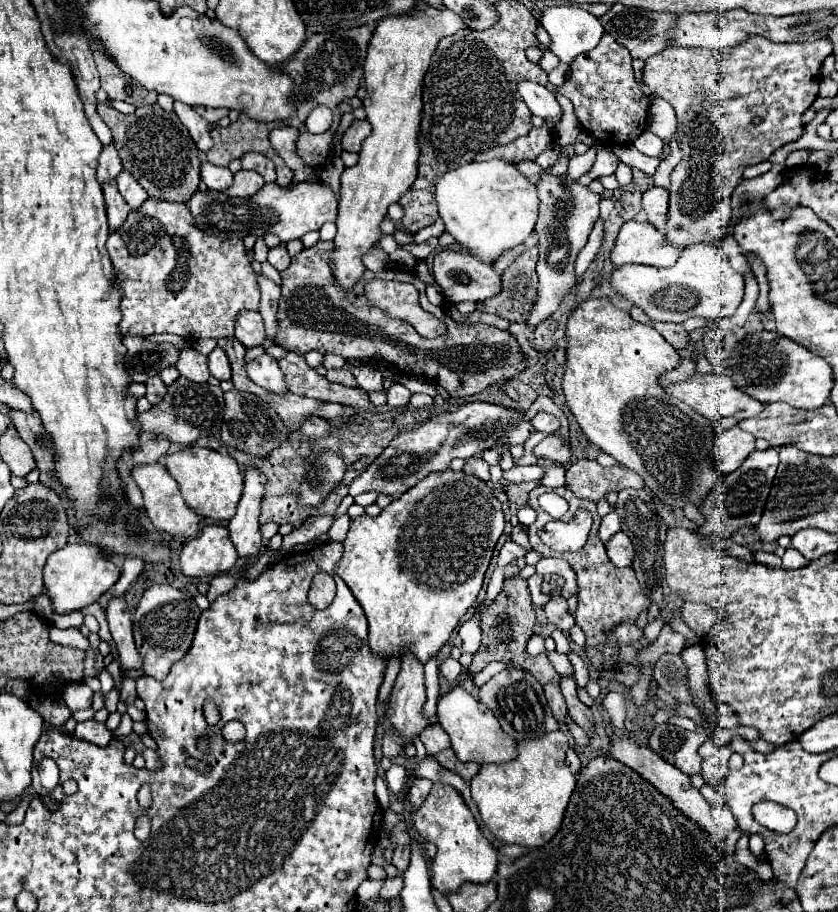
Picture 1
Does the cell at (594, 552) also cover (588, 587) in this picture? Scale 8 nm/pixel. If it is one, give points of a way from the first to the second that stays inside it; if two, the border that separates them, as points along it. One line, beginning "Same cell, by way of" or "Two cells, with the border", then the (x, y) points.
Same cell, by way of (589, 574)

